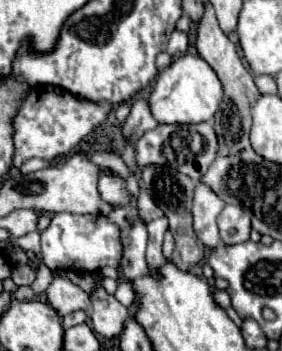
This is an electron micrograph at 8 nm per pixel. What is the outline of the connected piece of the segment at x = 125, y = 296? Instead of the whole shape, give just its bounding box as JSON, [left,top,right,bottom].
[114,281,136,307]

